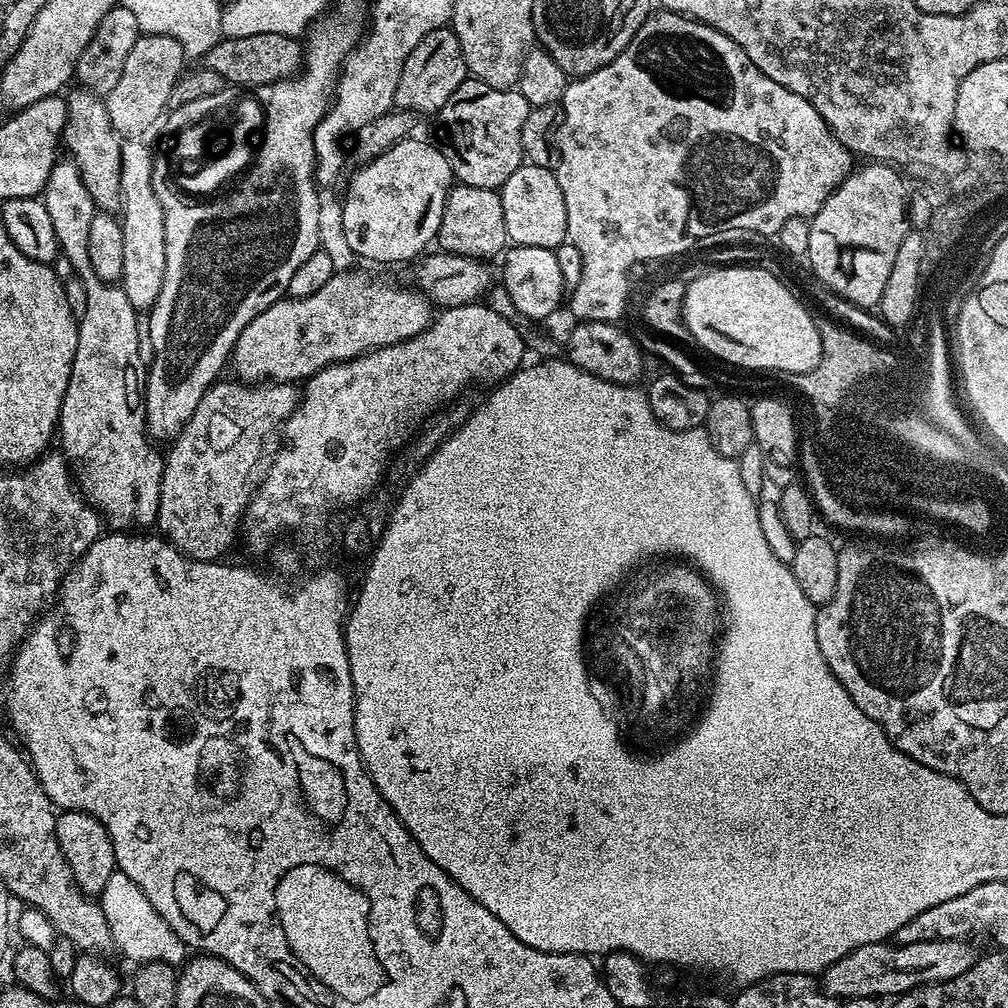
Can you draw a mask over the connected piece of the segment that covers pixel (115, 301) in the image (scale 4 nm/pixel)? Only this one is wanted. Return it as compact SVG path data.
M57 159L53 165L42 199L54 226L59 255L70 260L70 266L85 287L87 305L86 312L78 320L78 346L74 350L70 382L60 407L58 444L60 440L62 455L74 469L84 499L100 513L107 527L112 530L144 530L147 524L152 526L156 523L165 457L156 453L157 445L148 435L148 419L144 413L145 381L138 358L138 313L134 306L130 306L130 298L126 298L119 283L98 278L90 266L90 222L98 209L90 198L90 190L86 190L75 159L67 159Z

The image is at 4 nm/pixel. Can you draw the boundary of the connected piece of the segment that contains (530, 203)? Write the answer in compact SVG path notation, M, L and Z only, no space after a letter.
M527 162L520 165L510 178L498 190L502 198L502 214L506 214L506 230L509 241L516 246L542 246L555 250L559 244L568 240L566 226L566 198L562 198L562 186L558 186L555 171L542 166L534 166Z

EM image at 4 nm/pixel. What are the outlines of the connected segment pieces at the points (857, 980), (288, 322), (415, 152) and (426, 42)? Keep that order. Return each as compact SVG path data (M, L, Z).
M963 939L931 940L899 946L892 942L858 946L824 971L822 990L828 996L837 998L895 998L921 984L937 984L958 978L958 974L966 974L966 970L970 970L970 966L978 959L977 953L972 953L968 944L971 943Z
M337 271L336 275L330 278L330 282L326 282L326 286L322 286L319 290L314 290L314 294L310 294L306 298L285 298L274 302L266 310L262 310L262 314L258 314L258 318L250 321L246 330L242 330L242 334L238 334L238 342L233 346L230 357L231 367L236 367L235 375L244 382L304 382L315 372L329 368L331 364L341 364L347 360L364 356L367 352L373 352L375 348L385 348L391 344L414 338L428 329L428 325L434 319L434 308L423 292L415 287L412 288L399 288L398 285L391 284L390 281L383 280L380 276L371 276L368 272Z
M416 139L397 140L393 148L387 148L381 156L363 165L348 188L344 209L340 212L340 228L344 231L349 250L364 260L373 260L376 264L415 261L425 251L423 248L436 240L442 226L442 210L446 206L448 191L454 187L454 177L450 162L435 143L427 144Z
M451 27L434 30L410 50L410 58L406 58L402 66L402 78L398 78L395 107L413 114L435 114L460 92L460 84L469 76L466 58L462 58L462 46Z

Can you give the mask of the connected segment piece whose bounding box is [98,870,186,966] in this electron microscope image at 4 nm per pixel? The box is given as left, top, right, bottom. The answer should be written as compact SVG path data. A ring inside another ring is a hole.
M118 870L110 874L110 882L106 882L100 892L98 903L102 914L106 914L106 926L110 926L112 943L117 953L120 951L126 959L136 960L137 965L162 962L180 966L185 963L186 946L178 938L178 934L174 934L170 926L166 926L162 914L158 914L154 906L150 906L150 898L146 898L146 894L142 894L142 890L138 890L138 886L134 886L134 882L126 878L126 874Z

